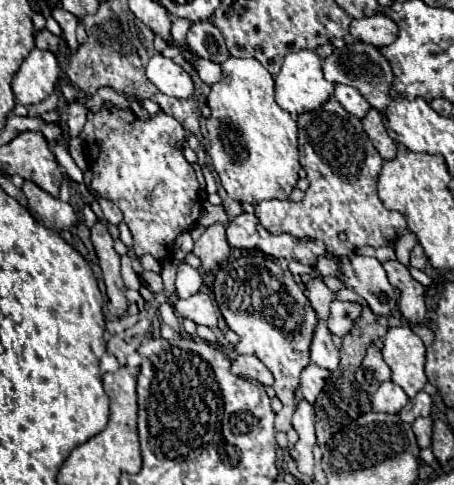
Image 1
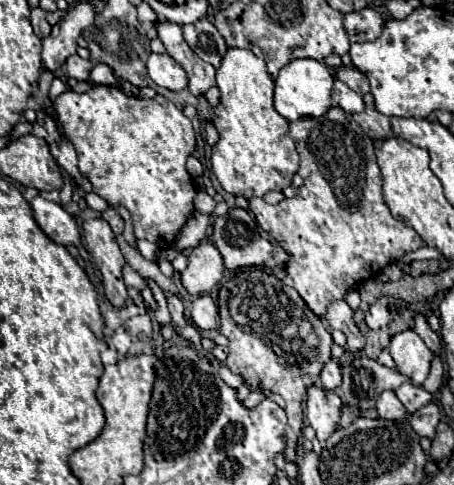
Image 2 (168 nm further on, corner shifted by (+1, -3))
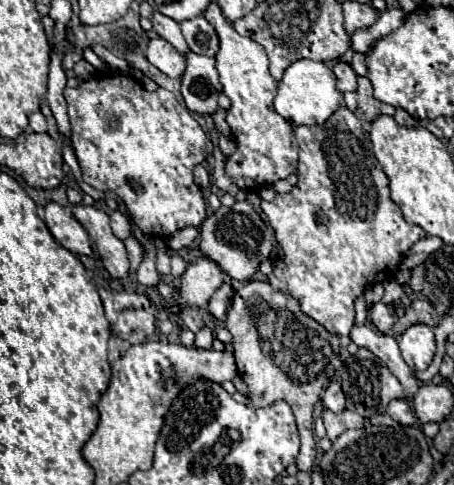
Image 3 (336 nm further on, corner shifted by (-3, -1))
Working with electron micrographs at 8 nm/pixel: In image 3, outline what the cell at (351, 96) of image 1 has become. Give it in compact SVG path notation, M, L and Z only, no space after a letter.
M337 62L333 68L335 76L337 76L337 90L339 92L355 92L357 90L357 74L353 72L353 68L345 62Z

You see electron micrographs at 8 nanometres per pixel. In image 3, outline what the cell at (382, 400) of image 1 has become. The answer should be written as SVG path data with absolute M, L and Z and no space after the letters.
M397 398L397 400L389 402L387 414L399 424L405 424L405 426L415 424L415 414L413 414L413 410L411 410L411 406L409 406L409 402L405 398Z

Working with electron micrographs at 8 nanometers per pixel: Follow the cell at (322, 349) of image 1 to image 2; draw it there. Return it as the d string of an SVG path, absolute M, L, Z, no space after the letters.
M327 362L321 372L321 388L327 392L335 392L341 386L341 368L337 362Z

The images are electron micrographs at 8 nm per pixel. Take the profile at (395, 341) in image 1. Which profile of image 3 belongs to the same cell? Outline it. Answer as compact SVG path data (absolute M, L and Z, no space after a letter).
M415 324L397 336L403 360L411 370L427 370L435 356L435 336L433 328L425 324Z

